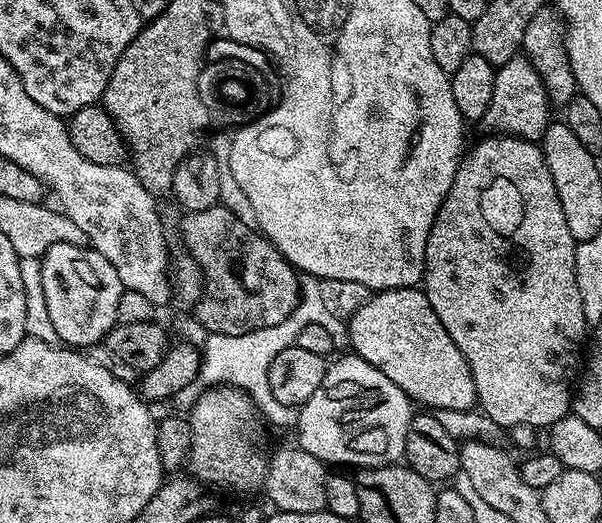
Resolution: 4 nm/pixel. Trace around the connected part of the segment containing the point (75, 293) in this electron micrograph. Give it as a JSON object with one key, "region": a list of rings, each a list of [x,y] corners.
{"region":[[[54,244],[40,258],[40,267],[46,312],[50,312],[50,321],[60,342],[68,348],[92,348],[103,343],[117,324],[118,296],[124,291],[118,272],[114,272],[114,264],[87,245]]]}

